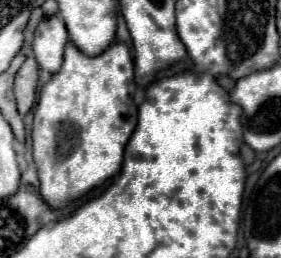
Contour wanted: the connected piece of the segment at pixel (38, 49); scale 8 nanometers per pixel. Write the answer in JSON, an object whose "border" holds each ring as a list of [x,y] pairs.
{"border":[[[51,16],[37,24],[35,40],[33,40],[33,54],[39,68],[47,70],[49,74],[57,74],[63,62],[63,50],[69,42],[67,28],[61,18]]]}

